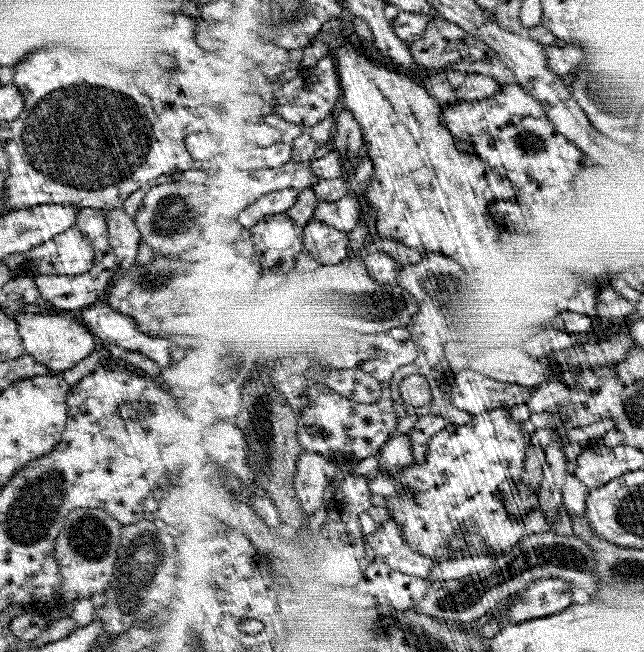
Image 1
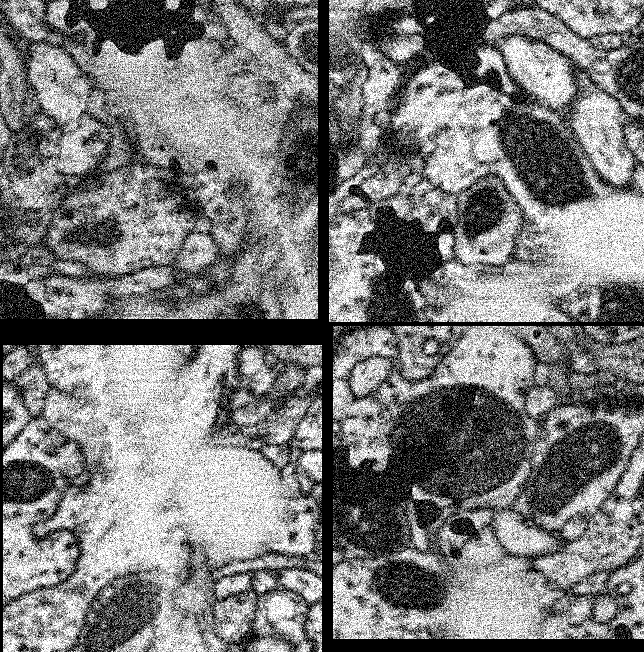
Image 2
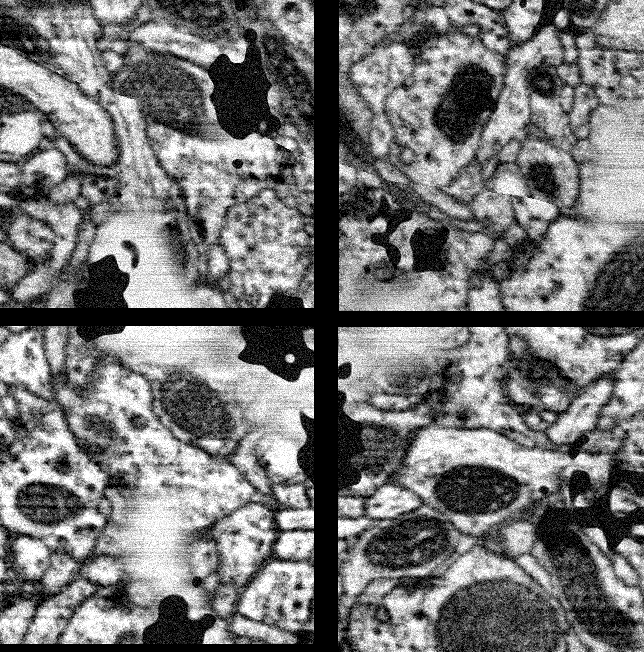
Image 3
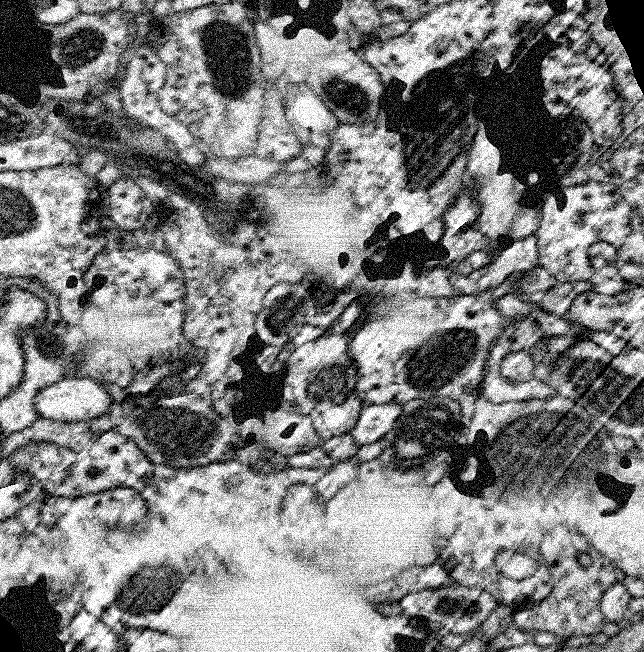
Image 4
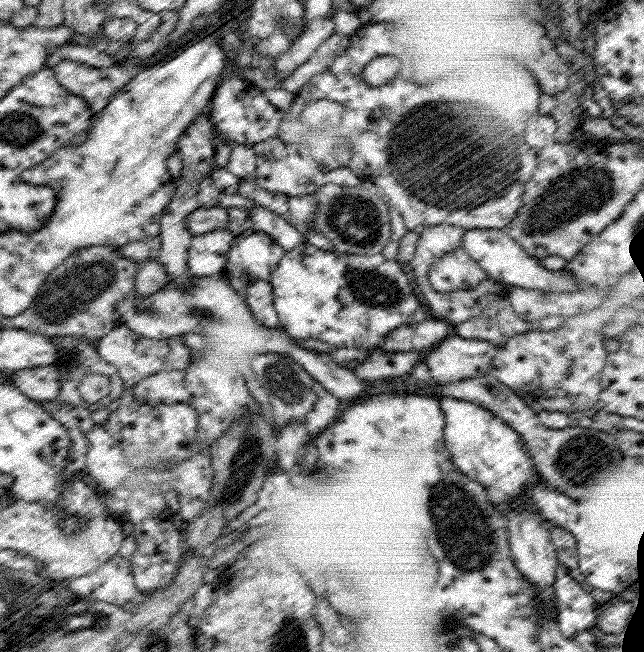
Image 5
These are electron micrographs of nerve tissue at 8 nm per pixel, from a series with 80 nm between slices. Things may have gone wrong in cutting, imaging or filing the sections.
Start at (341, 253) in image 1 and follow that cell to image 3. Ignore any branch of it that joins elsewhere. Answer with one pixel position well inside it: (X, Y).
(283, 461)

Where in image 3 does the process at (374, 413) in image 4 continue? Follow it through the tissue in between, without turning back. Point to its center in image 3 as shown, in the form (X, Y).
(389, 500)

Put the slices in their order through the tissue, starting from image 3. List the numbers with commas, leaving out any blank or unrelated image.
3, 4, 2, 5, 1

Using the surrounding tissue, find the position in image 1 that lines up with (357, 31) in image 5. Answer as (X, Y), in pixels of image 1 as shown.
(199, 25)

